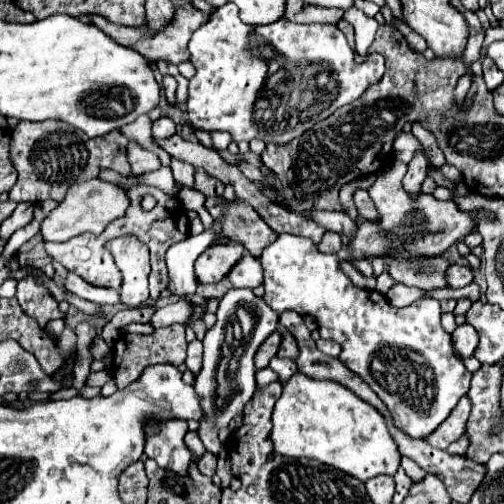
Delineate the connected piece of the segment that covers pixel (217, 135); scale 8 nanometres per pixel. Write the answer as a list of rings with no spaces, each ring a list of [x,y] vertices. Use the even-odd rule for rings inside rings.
[[[211,132],[211,140],[213,140],[213,146],[217,150],[225,150],[233,142],[233,138],[231,138],[229,132]]]

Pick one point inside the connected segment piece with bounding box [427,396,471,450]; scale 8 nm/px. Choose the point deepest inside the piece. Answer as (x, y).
(452, 429)

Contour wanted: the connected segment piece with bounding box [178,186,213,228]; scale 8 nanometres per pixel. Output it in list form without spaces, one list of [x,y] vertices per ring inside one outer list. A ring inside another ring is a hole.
[[[184,186],[178,193],[178,198],[181,200],[181,204],[183,204],[185,210],[196,211],[199,218],[201,218],[201,222],[205,224],[205,228],[211,228],[213,218],[209,216],[209,212],[207,212],[204,206],[206,200],[206,196],[204,194],[196,189],[191,190]]]

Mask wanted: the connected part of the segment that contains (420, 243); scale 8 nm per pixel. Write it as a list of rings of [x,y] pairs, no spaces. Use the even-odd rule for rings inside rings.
[[[396,159],[392,161],[385,168],[386,171],[383,169],[377,174],[375,184],[369,188],[375,208],[379,208],[381,222],[371,224],[369,220],[363,220],[359,224],[357,236],[351,240],[349,246],[353,256],[357,258],[373,258],[373,256],[387,258],[387,256],[415,256],[415,254],[439,256],[475,228],[475,220],[479,220],[481,212],[471,212],[471,214],[459,212],[453,200],[441,202],[435,200],[431,194],[423,194],[419,196],[419,200],[411,200],[411,196],[407,196],[407,192],[403,192],[401,186],[408,169],[407,164]]]

